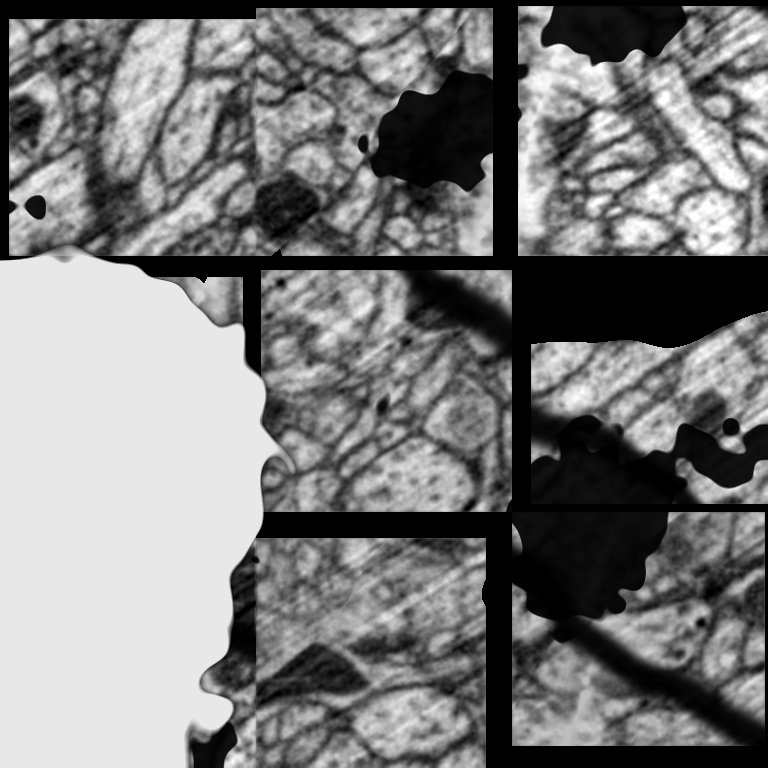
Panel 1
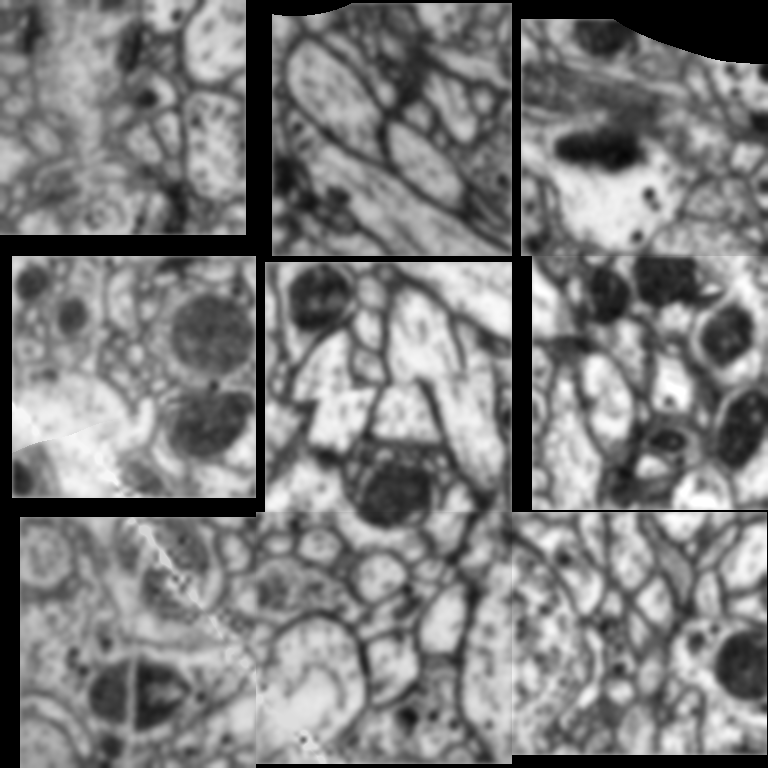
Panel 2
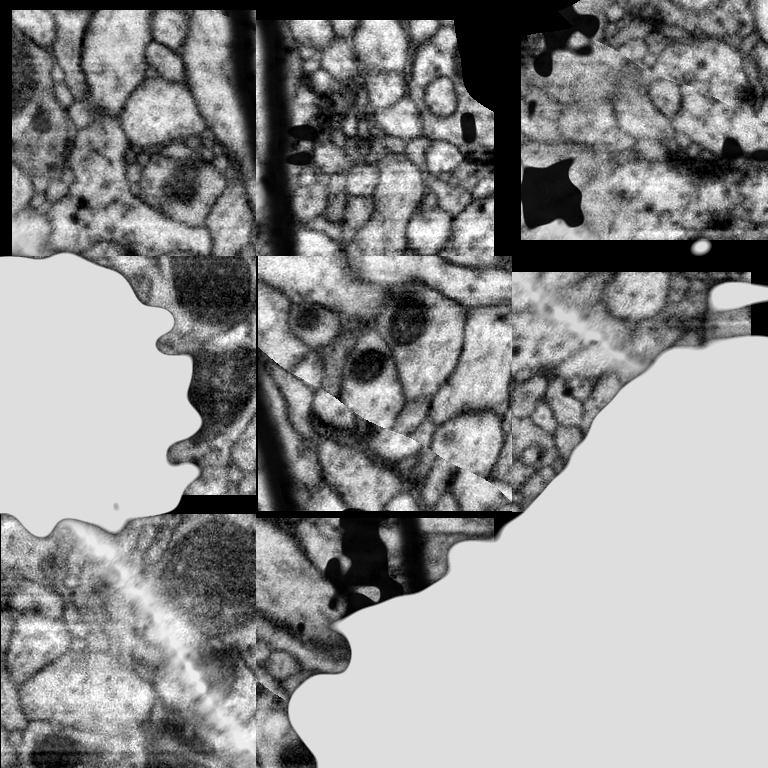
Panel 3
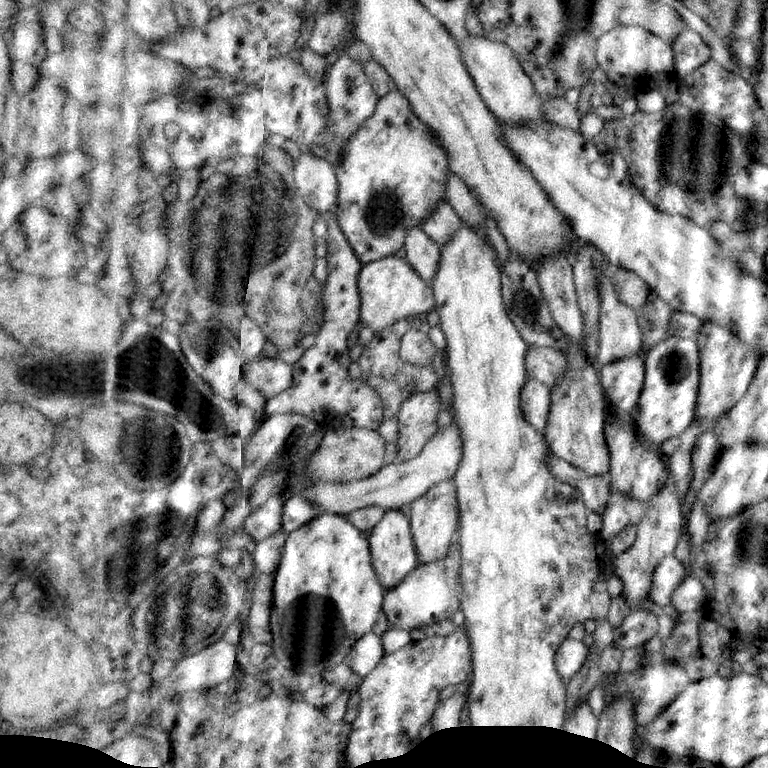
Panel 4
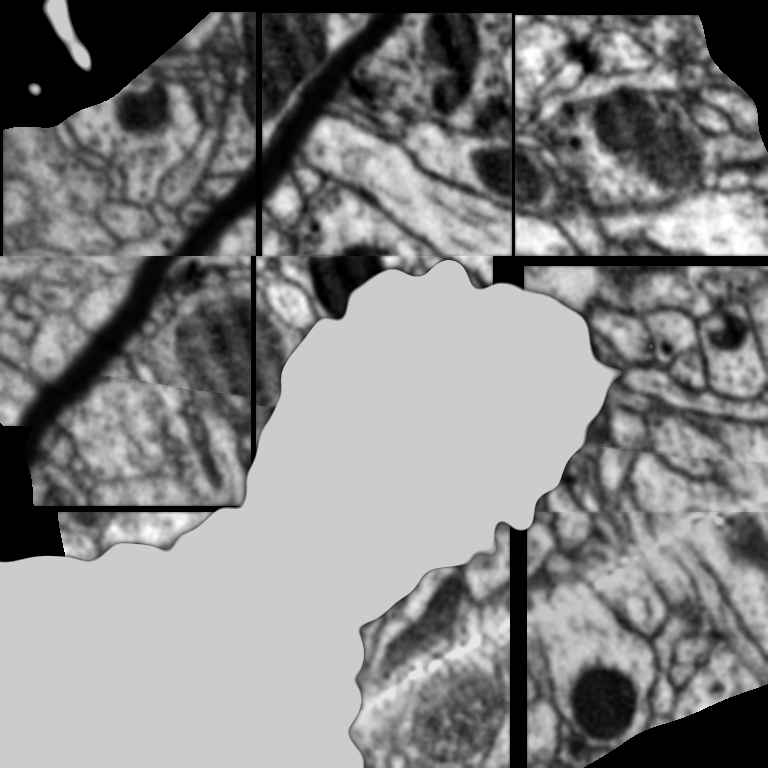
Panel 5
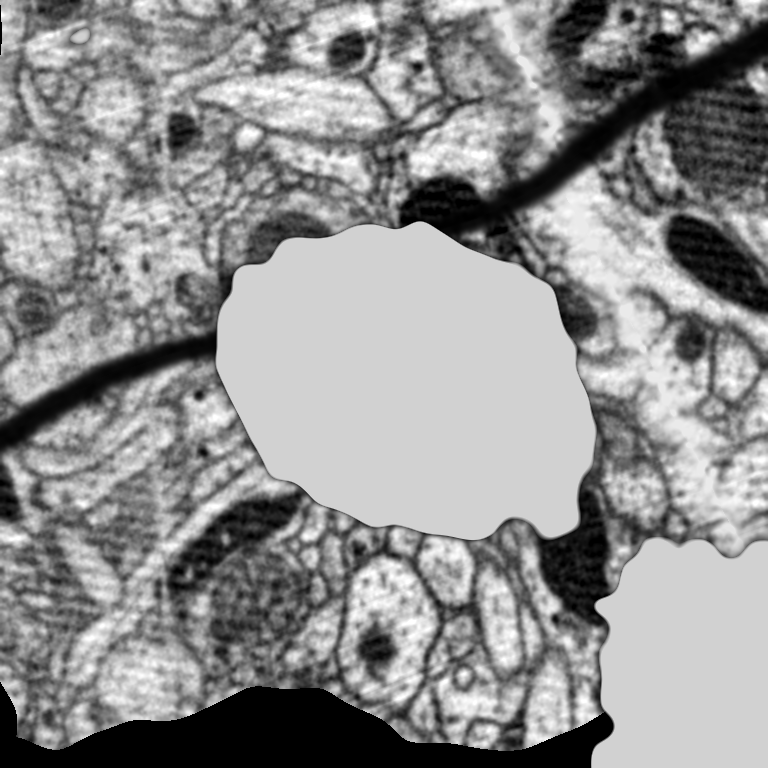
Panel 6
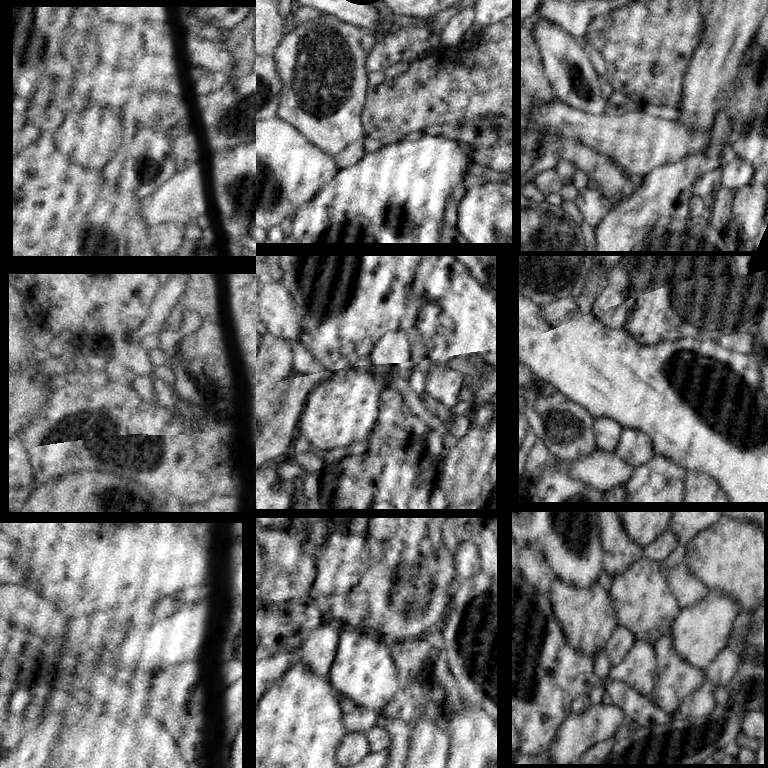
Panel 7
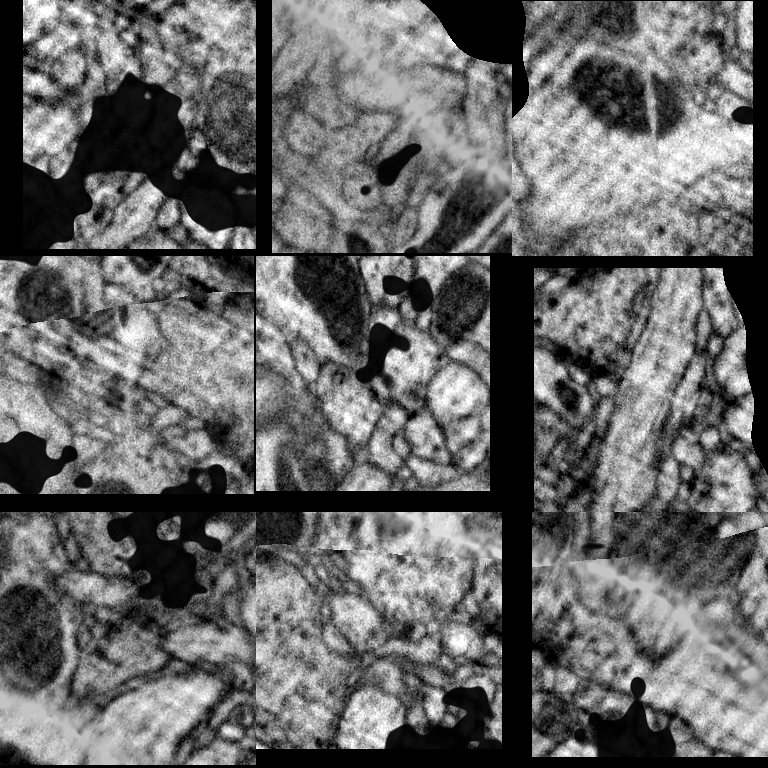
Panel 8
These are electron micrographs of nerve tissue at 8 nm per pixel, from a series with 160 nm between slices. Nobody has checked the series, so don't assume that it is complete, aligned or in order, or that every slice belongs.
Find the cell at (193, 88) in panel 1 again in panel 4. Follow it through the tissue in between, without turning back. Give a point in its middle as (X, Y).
(511, 93)

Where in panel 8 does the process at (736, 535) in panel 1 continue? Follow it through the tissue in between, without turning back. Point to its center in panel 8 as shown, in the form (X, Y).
(359, 619)

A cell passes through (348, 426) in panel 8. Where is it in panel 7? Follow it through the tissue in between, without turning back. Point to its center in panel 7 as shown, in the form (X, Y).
(587, 615)

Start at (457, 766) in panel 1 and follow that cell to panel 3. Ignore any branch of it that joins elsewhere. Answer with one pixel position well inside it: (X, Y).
(268, 564)

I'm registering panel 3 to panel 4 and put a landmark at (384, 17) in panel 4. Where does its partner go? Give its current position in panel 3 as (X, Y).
(291, 601)

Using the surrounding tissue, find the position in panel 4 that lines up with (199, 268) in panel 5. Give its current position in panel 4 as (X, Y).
(250, 155)

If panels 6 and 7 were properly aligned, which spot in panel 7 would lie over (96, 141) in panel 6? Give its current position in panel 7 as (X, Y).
(54, 184)

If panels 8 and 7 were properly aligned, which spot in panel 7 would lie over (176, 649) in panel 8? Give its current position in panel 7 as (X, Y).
(472, 102)

